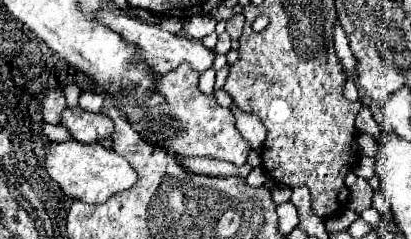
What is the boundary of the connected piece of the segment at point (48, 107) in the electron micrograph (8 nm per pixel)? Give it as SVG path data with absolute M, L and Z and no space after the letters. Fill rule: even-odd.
M45 90L45 98L43 98L43 120L47 120L49 124L61 124L61 114L67 108L65 102L65 94L61 90Z

